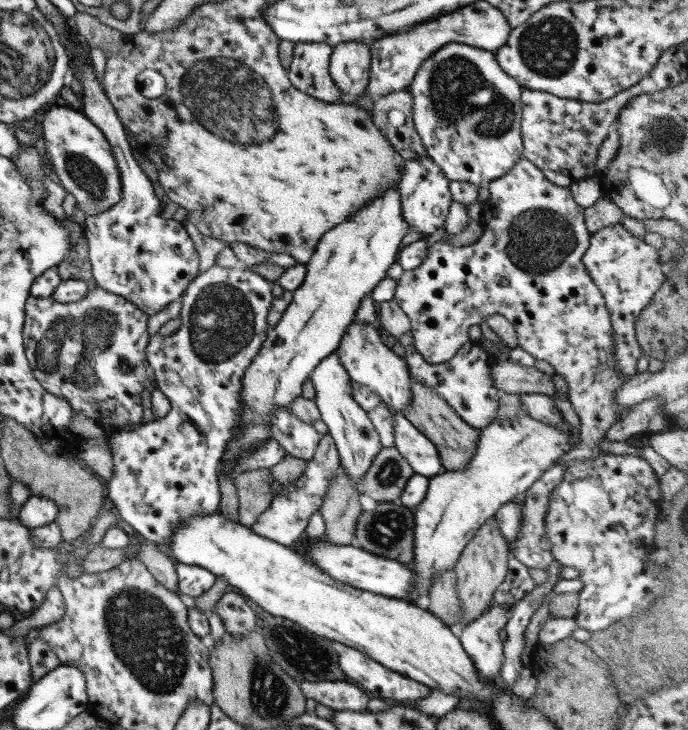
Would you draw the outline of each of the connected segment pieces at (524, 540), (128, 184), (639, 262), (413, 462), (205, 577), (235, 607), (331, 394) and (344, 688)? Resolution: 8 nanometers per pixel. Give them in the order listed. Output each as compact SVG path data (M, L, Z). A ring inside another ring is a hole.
M563 462L552 465L534 483L531 483L531 486L522 495L524 497L522 521L515 535L515 540L511 541L508 546L508 552L509 556L515 558L527 568L545 570L546 566L553 560L544 529L544 518L549 504L549 495L554 491L556 485L560 483L565 467L566 465Z
M66 17L66 23L66 43L72 46L72 60L69 61L69 66L73 70L73 76L82 86L82 109L79 111L83 112L83 116L91 124L99 128L99 132L107 140L119 172L121 191L119 202L112 204L105 212L95 216L84 215L81 227L89 249L87 258L90 262L90 271L97 287L124 297L141 312L151 316L165 308L170 301L182 296L186 286L197 275L199 258L183 222L162 217L162 208L154 193L155 187L133 159L132 149L126 140L117 113L111 107L105 92L99 87L93 75L90 59L82 56L82 48L87 44L76 32L71 18Z
M619 222L590 233L586 252L581 258L585 270L604 298L614 336L614 369L620 375L635 373L637 358L642 355L634 336L634 324L637 315L649 304L665 279L663 266L658 260L657 250L633 237Z
M393 413L394 447L415 474L429 479L442 471L433 443L402 414Z
M175 562L177 591L182 599L193 600L206 592L214 583L215 576L200 566Z
M228 589L223 593L213 610L218 615L225 632L229 636L241 638L255 628L255 616L253 610L247 606L245 598L239 593Z
M335 351L310 372L308 376L314 389L314 403L320 414L320 419L327 427L327 434L334 440L340 466L347 476L359 487L360 480L375 455L382 449L384 442L378 436L366 411L359 408L349 388L350 378L343 368Z
M299 681L303 696L315 700L334 711L367 711L367 695L363 690L346 682L307 682Z

